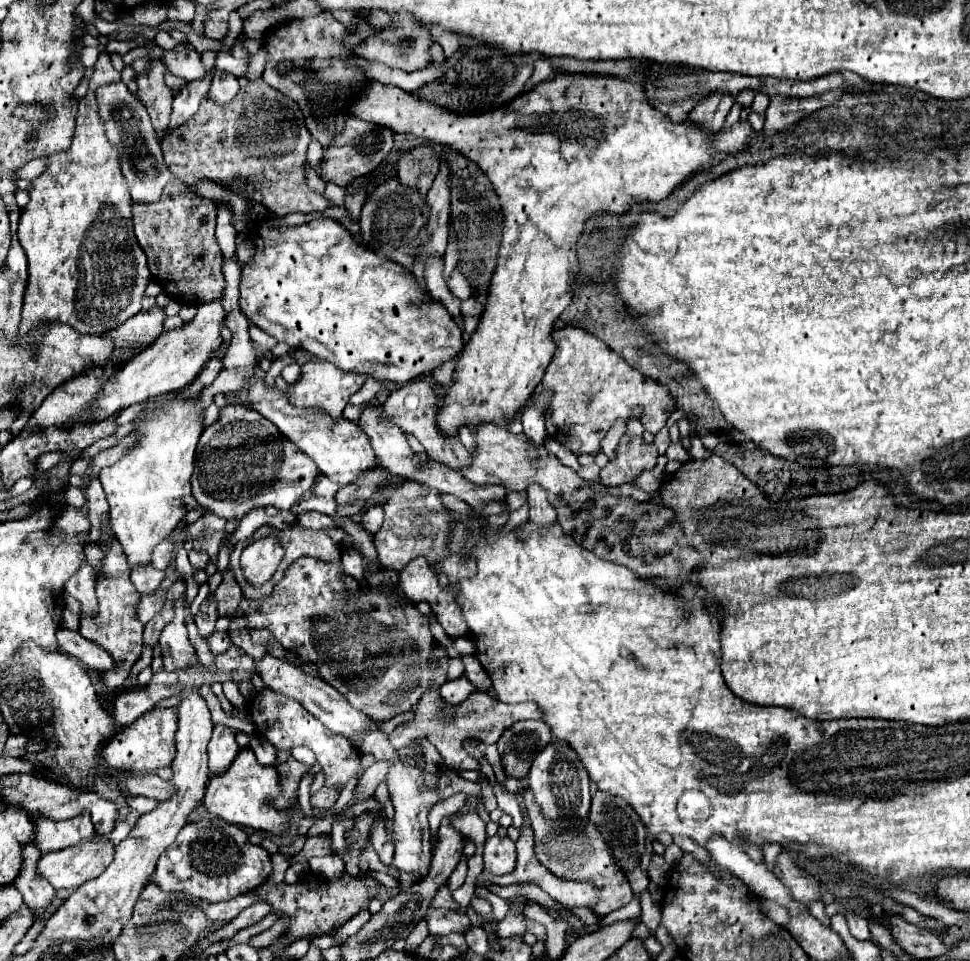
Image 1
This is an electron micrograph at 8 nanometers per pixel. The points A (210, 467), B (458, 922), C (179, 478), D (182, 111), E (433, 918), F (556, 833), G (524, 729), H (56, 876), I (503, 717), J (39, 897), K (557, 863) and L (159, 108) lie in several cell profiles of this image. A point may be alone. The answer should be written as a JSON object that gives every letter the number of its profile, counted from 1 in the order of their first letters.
{"A":1,"B":2,"C":3,"D":4,"E":2,"F":5,"G":6,"H":7,"I":8,"J":9,"K":5,"L":10}

